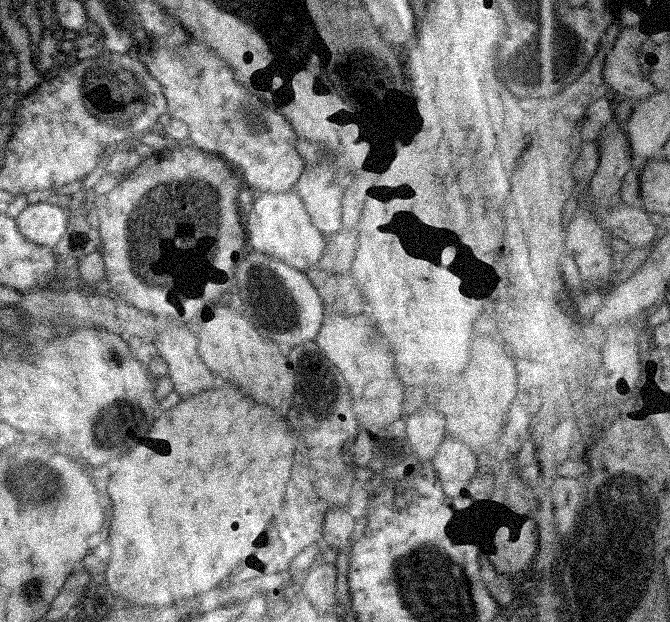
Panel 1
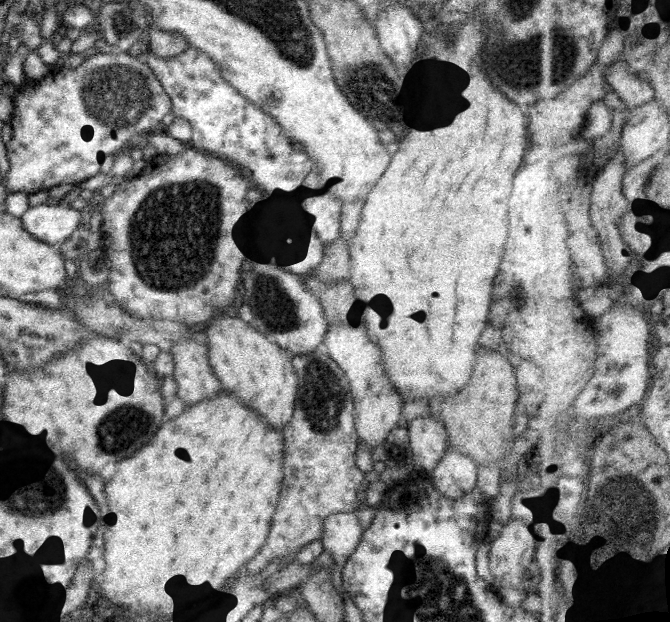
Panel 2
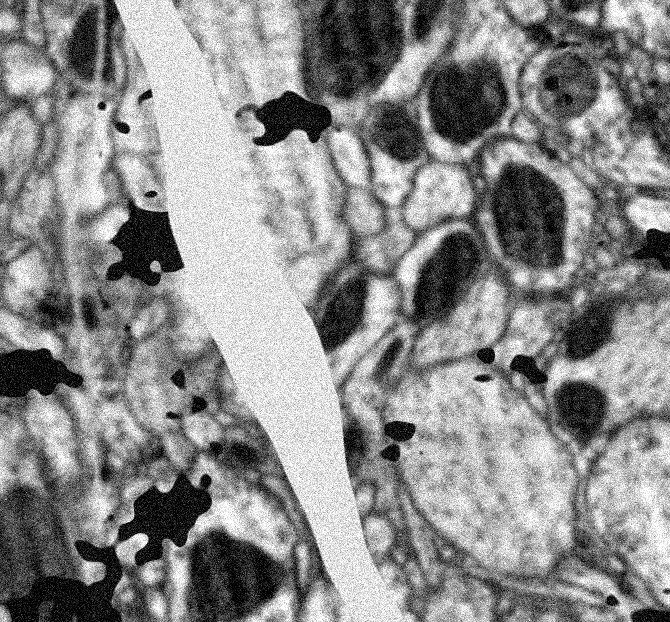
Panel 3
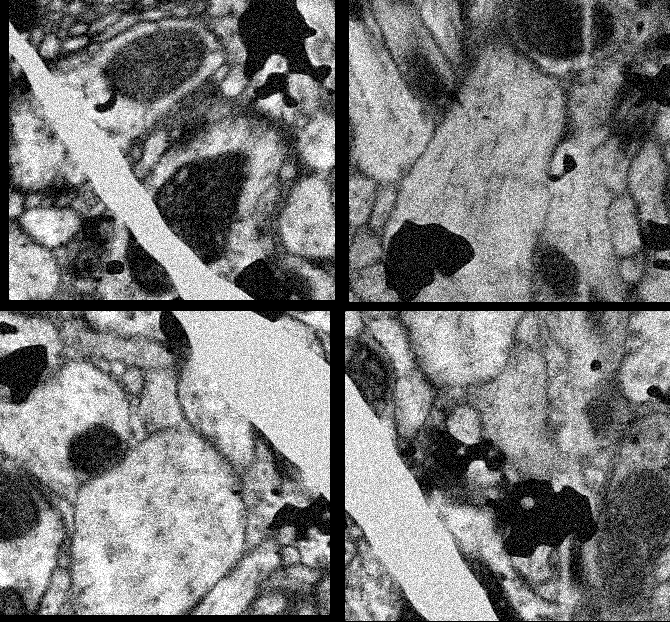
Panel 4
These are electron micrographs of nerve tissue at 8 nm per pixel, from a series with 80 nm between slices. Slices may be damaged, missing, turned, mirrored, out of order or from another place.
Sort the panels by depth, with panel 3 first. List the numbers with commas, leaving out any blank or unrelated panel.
3, 1, 2, 4

